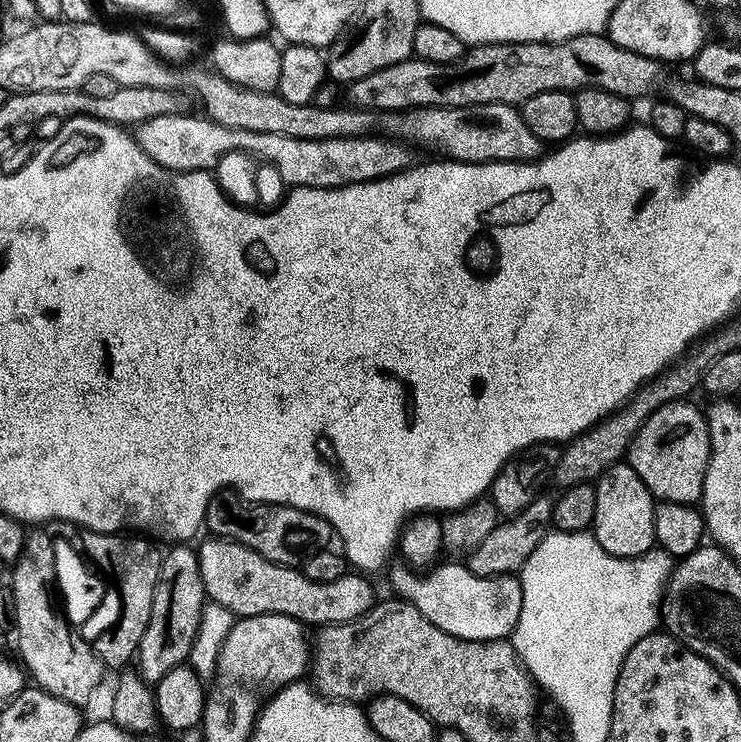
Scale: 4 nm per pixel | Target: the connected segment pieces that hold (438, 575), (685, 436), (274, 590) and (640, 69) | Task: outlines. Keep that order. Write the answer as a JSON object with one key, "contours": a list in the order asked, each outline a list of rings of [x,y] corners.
{"contours":[[[[448,562],[452,564],[437,563],[435,566],[429,567],[423,572],[411,566],[403,566],[404,568],[396,568],[392,572],[392,588],[397,597],[413,604],[415,608],[426,618],[430,618],[430,622],[434,622],[434,626],[438,626],[438,630],[446,630],[446,634],[454,634],[463,640],[503,640],[511,637],[512,631],[516,628],[518,622],[518,614],[522,614],[522,586],[519,579],[515,575],[511,576],[479,576],[474,574],[467,566],[460,562]]],[[[687,399],[658,406],[642,422],[638,434],[626,449],[626,462],[652,492],[657,501],[669,500],[695,505],[704,494],[704,479],[712,457],[708,418]]],[[[207,538],[198,547],[200,558],[200,573],[204,583],[204,595],[211,603],[222,606],[233,617],[257,616],[258,614],[286,614],[295,620],[301,620],[305,626],[331,626],[345,624],[362,614],[366,614],[377,603],[378,595],[372,589],[372,584],[367,575],[345,574],[342,578],[334,578],[334,582],[310,582],[299,567],[287,564],[275,564],[262,554],[250,550],[233,540]]],[[[604,34],[571,36],[569,40],[543,44],[482,44],[473,47],[459,62],[436,64],[432,60],[409,58],[394,66],[386,66],[366,78],[353,80],[343,89],[343,102],[349,109],[373,109],[378,113],[400,111],[416,107],[469,108],[482,103],[506,103],[519,106],[534,94],[546,90],[572,92],[582,88],[610,90],[625,100],[635,101],[635,96],[644,96],[656,83],[659,85],[661,61],[626,50]]]]}

